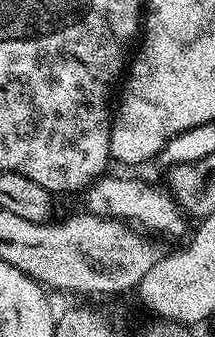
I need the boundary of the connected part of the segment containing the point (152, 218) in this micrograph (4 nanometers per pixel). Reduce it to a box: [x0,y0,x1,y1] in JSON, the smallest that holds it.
[84,176,187,237]

